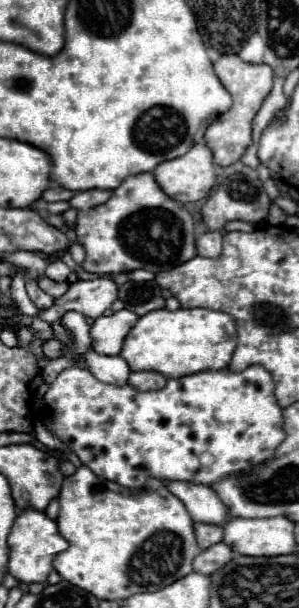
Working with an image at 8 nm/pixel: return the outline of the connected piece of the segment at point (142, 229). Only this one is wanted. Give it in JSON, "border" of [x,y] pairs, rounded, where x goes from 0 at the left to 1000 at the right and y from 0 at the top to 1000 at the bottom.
{"border":[[[508,285],[421,291],[348,337],[261,347],[254,387],[288,413],[274,442],[321,452],[395,452],[448,442],[535,449],[656,419],[642,354],[602,331],[582,331],[535,311]]]}

